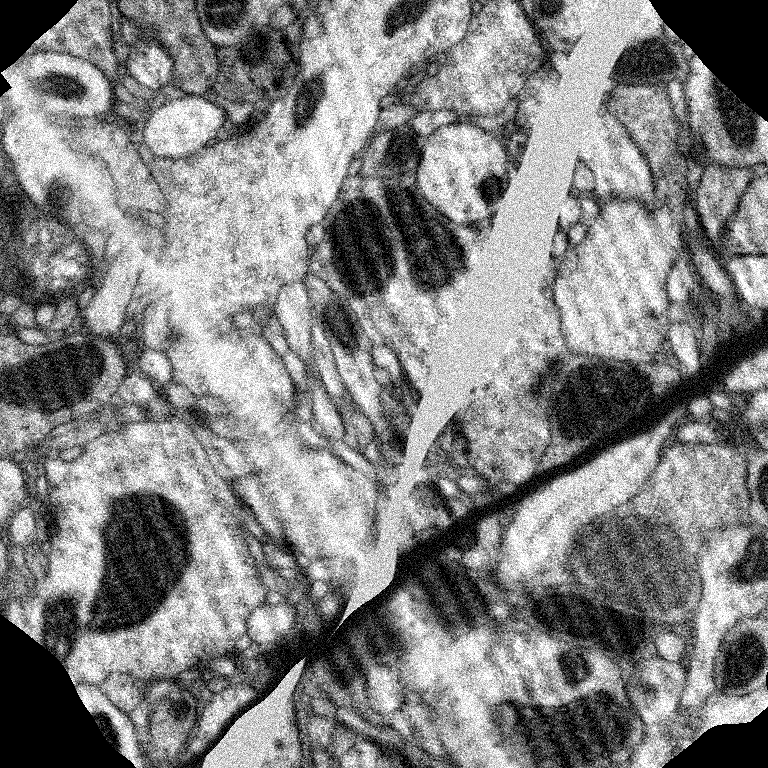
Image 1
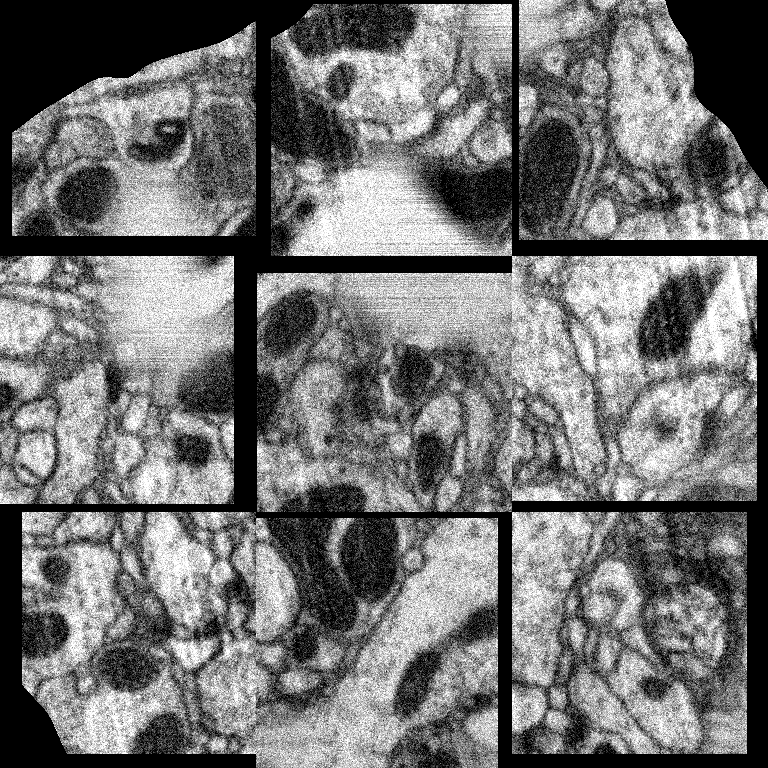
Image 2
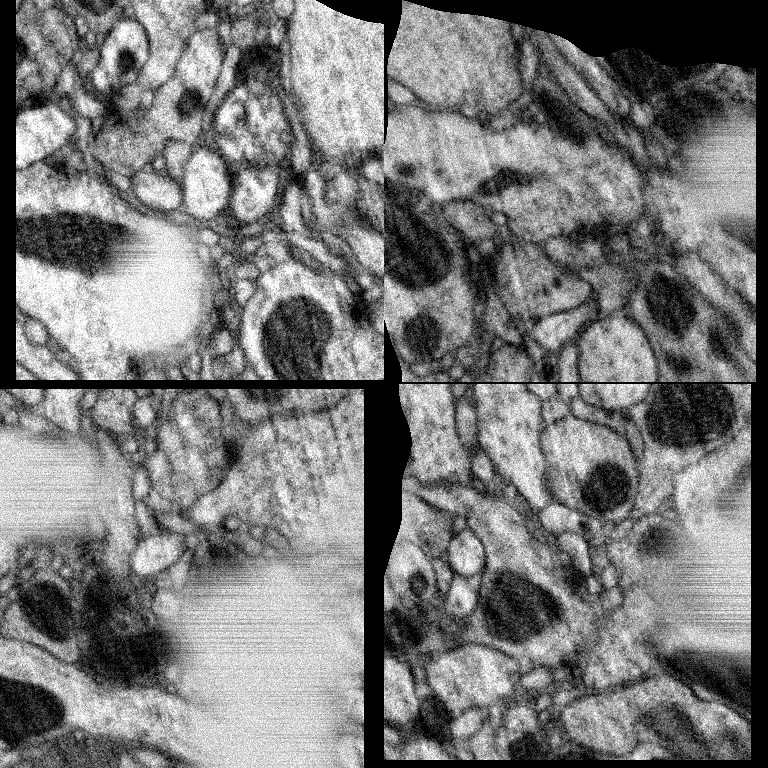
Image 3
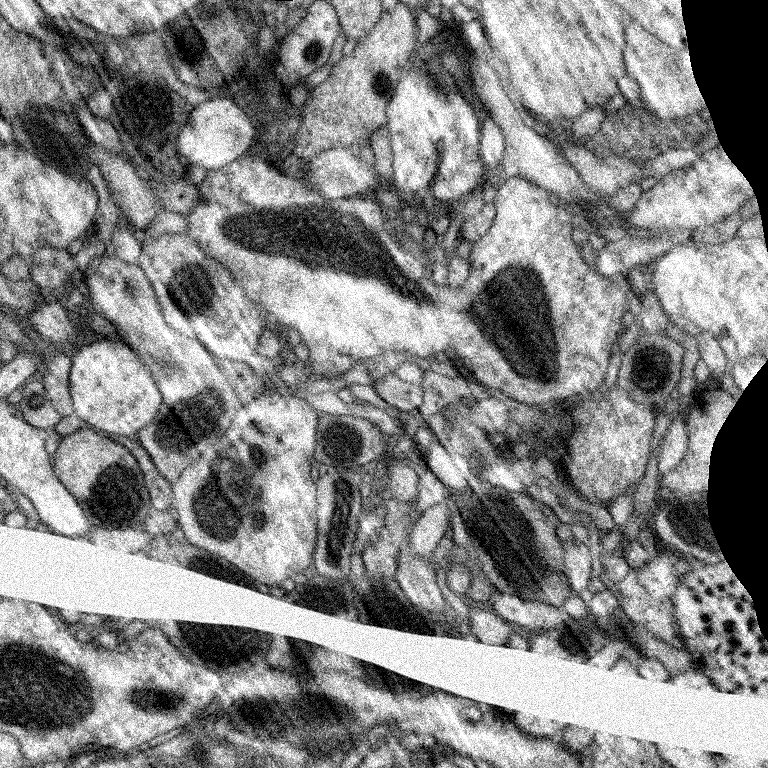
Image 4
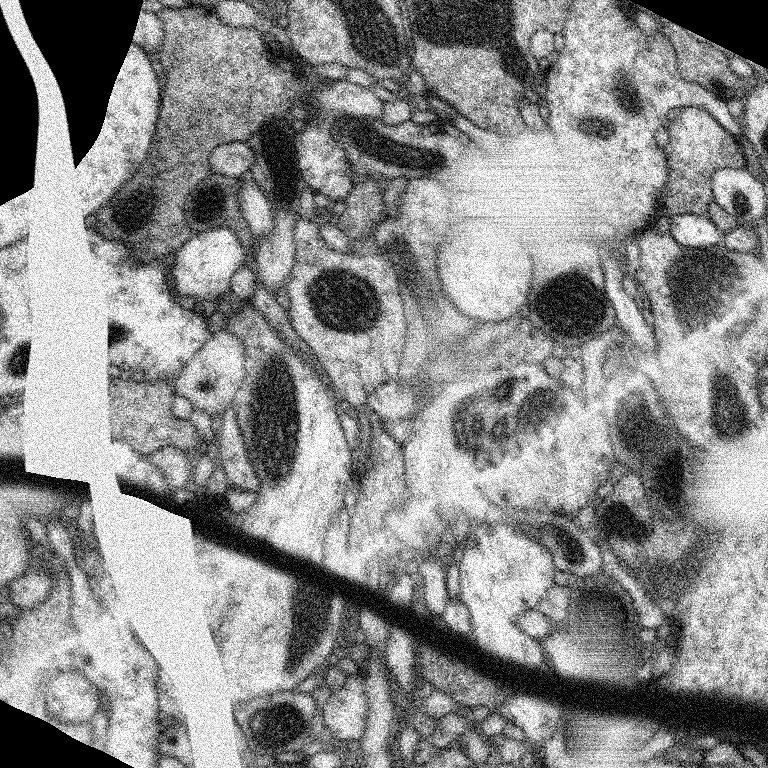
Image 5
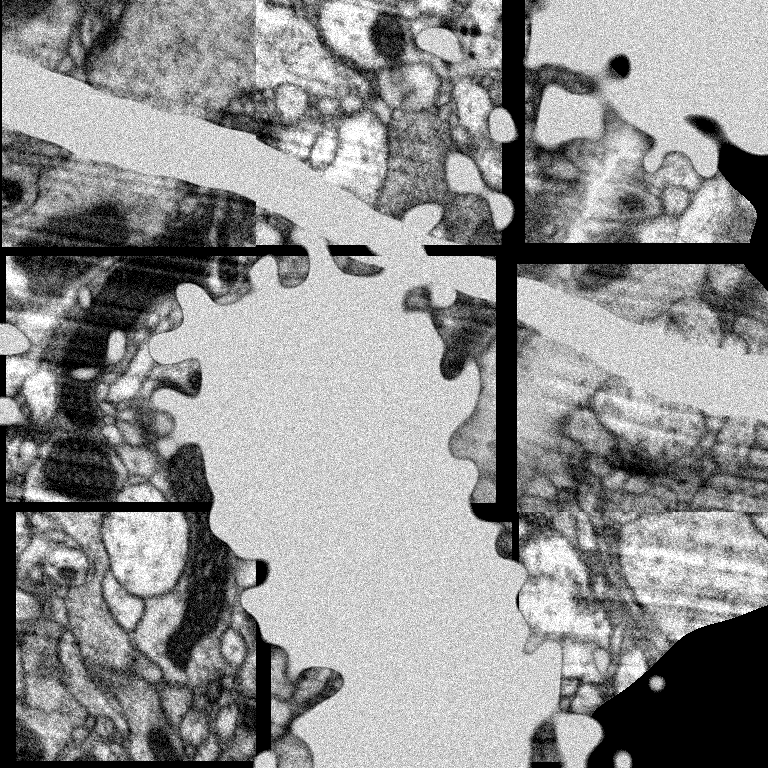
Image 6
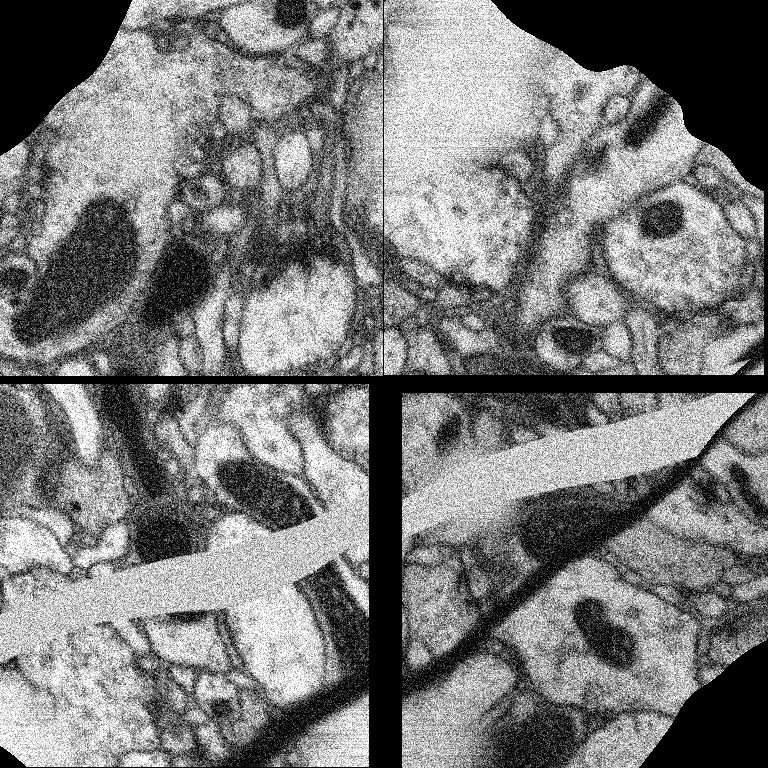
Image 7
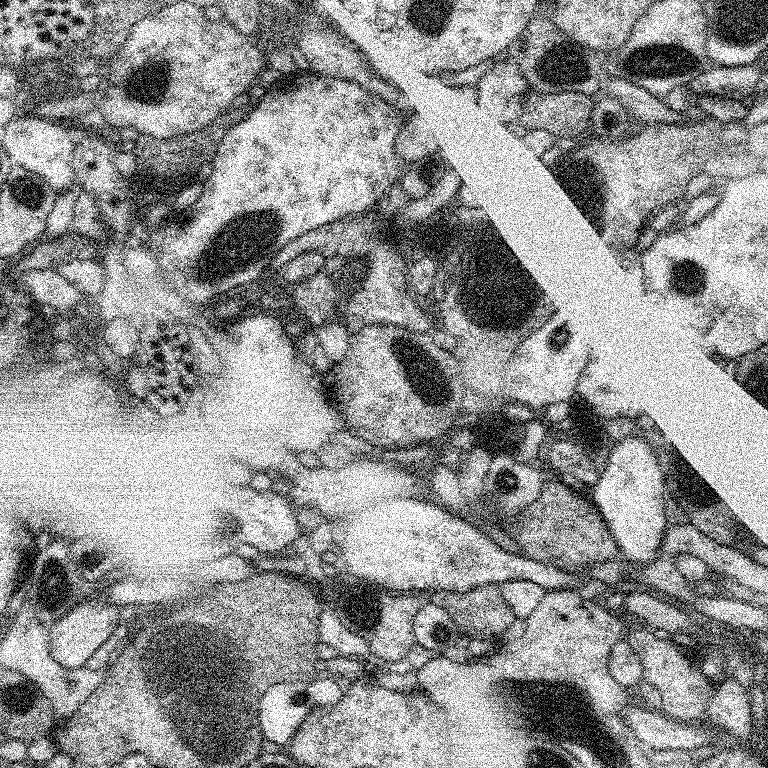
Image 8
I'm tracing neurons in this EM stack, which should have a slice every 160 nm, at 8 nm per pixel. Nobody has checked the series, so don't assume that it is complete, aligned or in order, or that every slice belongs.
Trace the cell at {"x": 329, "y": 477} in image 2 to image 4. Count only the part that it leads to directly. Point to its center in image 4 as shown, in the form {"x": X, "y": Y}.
{"x": 201, "y": 394}

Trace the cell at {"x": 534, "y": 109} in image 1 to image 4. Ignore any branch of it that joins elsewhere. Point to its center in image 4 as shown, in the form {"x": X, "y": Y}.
{"x": 16, "y": 449}

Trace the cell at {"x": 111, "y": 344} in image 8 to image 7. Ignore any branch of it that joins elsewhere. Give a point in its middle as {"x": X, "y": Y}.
{"x": 242, "y": 168}

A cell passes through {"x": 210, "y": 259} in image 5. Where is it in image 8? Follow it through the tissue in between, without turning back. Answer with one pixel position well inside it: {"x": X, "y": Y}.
{"x": 628, "y": 498}

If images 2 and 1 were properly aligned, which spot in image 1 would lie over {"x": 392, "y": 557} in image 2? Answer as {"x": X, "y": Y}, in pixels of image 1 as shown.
{"x": 335, "y": 244}

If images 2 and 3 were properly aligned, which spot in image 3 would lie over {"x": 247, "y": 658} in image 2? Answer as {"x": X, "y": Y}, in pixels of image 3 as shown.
{"x": 535, "y": 300}

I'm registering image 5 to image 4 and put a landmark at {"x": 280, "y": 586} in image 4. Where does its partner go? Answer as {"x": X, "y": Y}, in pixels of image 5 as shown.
{"x": 606, "y": 489}

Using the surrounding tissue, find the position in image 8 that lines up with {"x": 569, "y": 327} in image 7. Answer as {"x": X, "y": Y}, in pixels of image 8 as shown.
{"x": 432, "y": 159}

